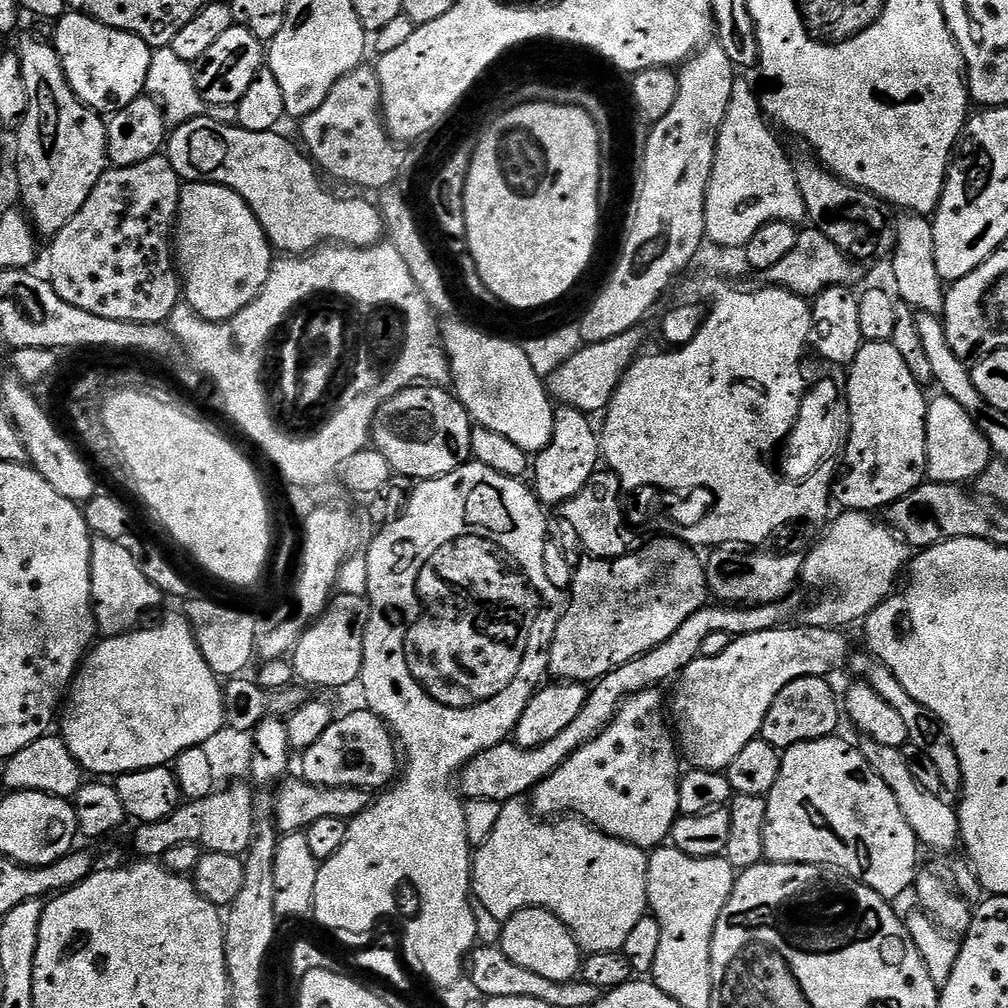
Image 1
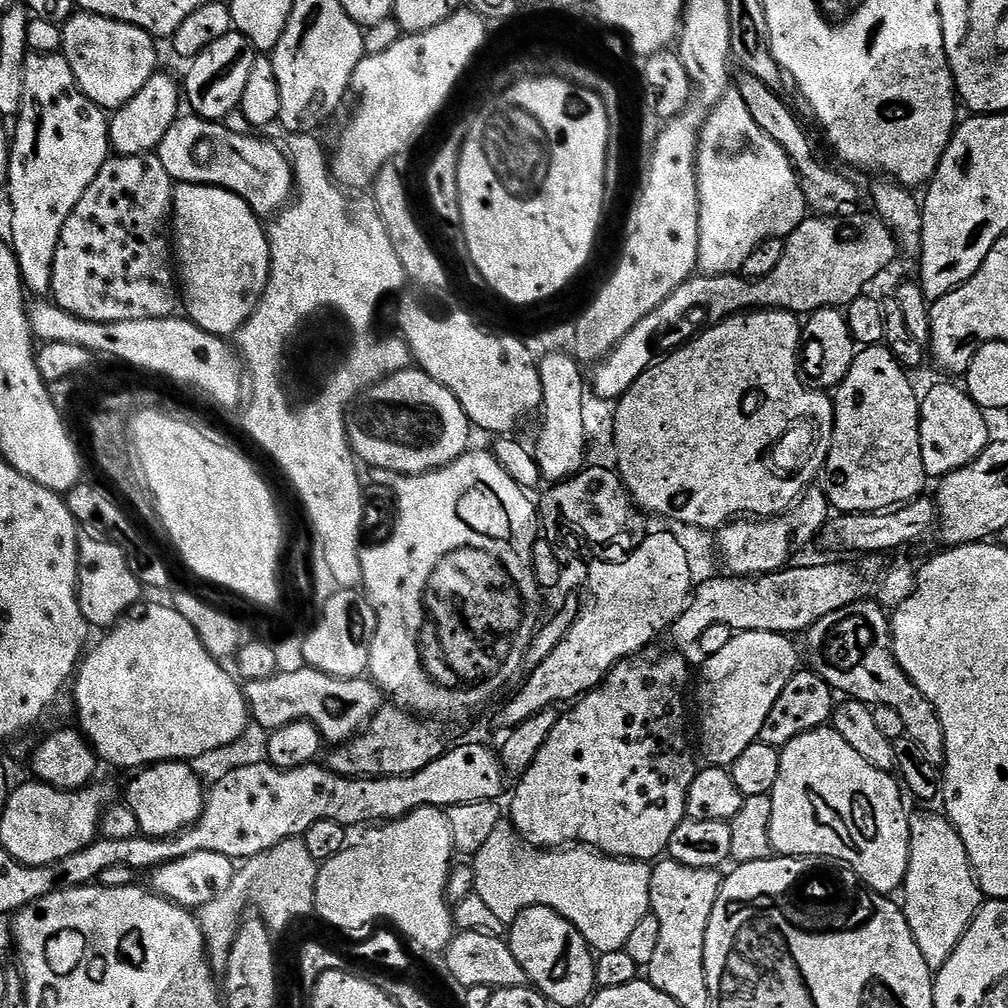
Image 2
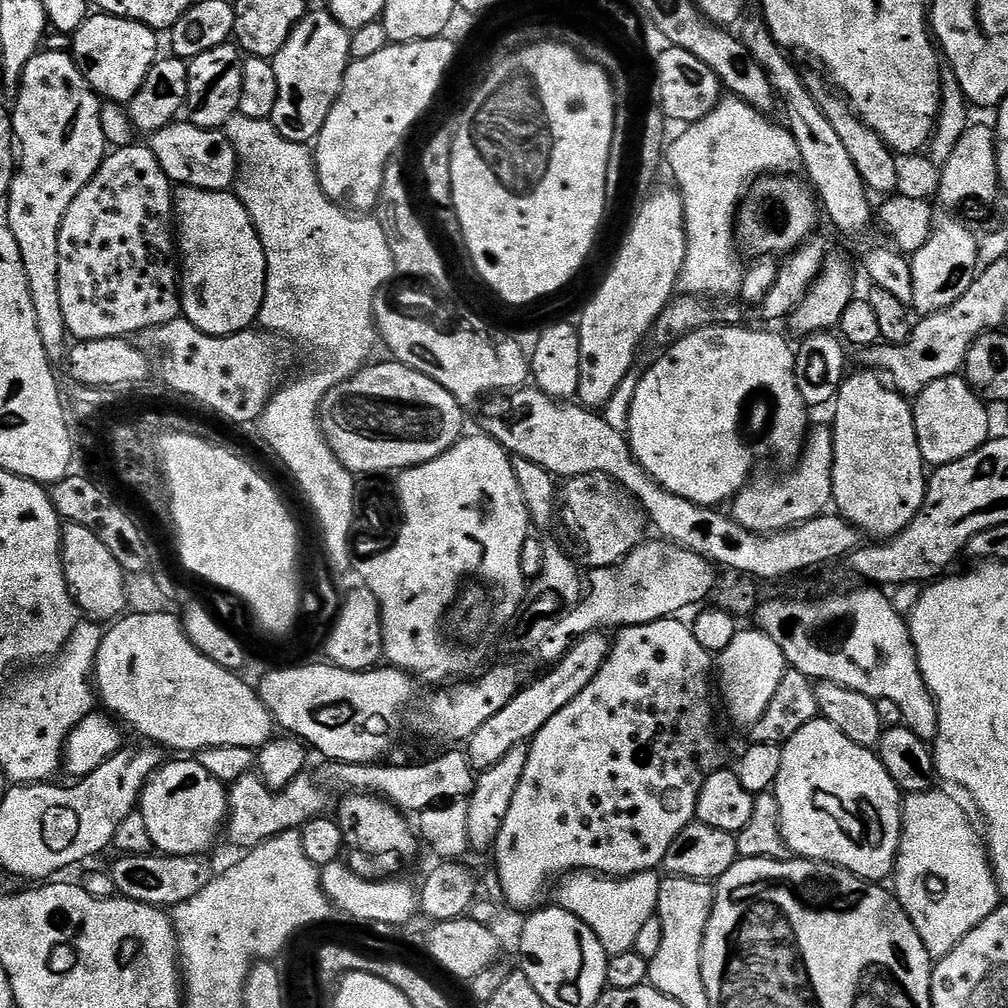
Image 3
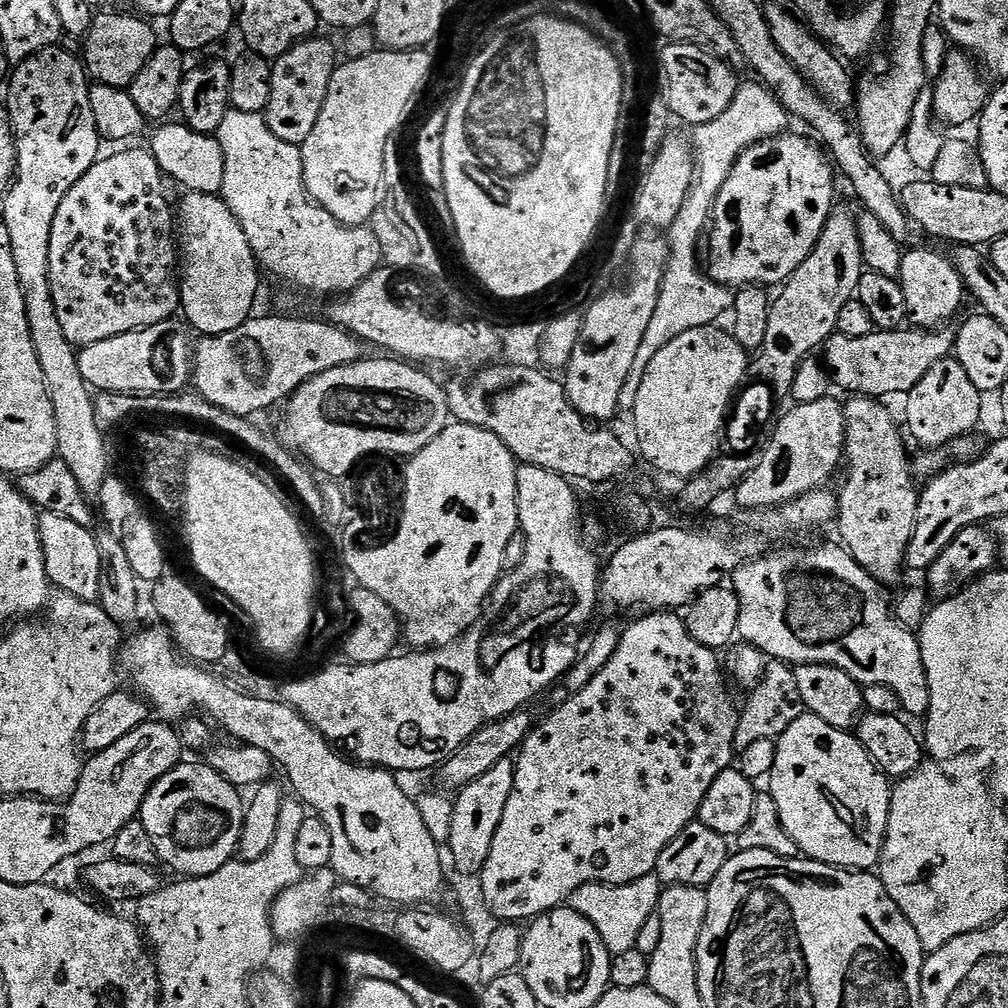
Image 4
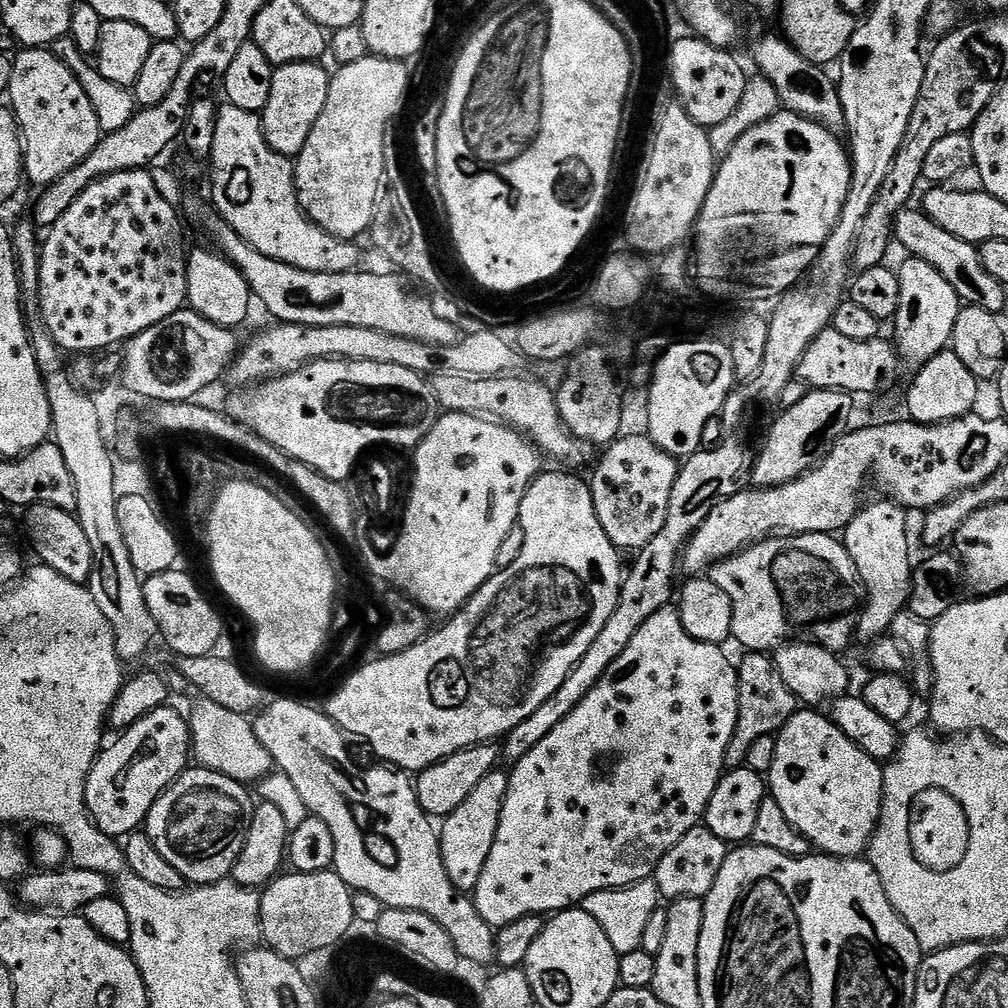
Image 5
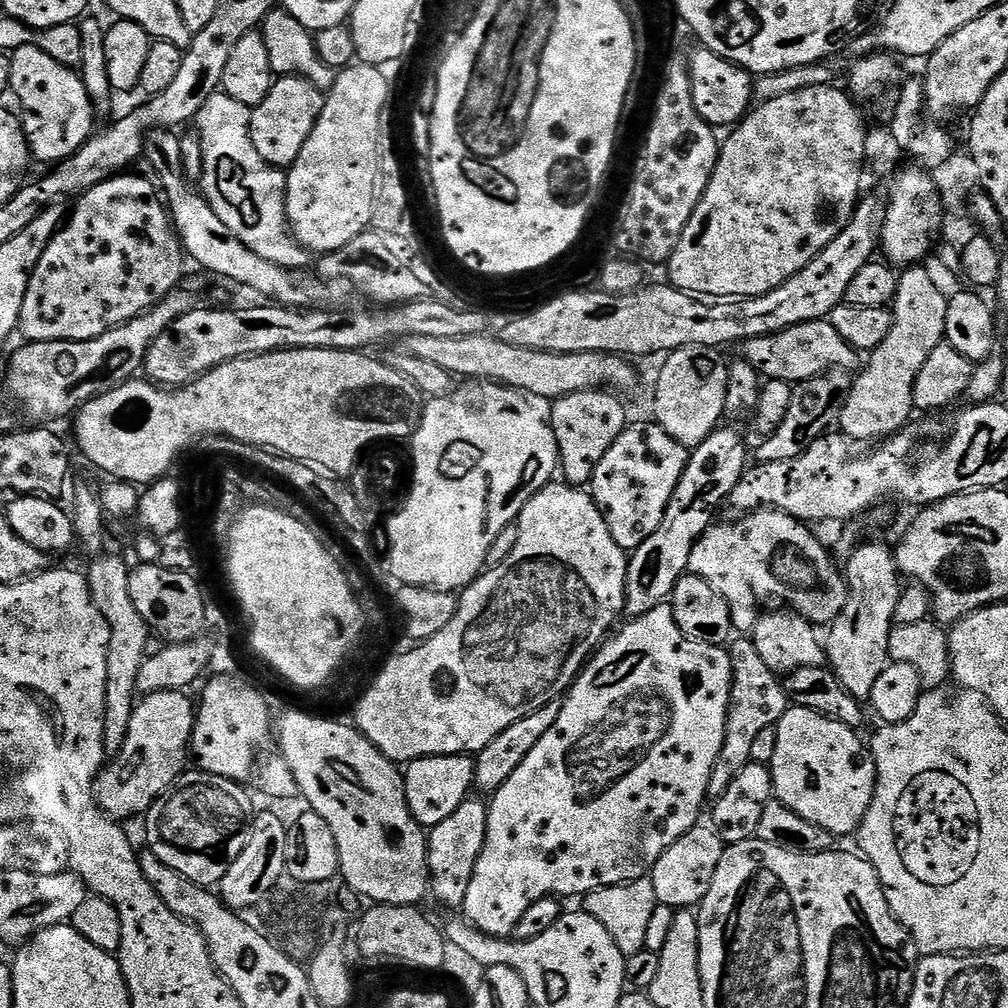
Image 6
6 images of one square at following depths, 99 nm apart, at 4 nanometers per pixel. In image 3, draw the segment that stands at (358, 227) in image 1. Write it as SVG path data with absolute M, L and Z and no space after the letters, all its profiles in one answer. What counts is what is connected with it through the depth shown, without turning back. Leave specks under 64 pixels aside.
M173 122L162 130L151 133L150 147L154 158L173 185L185 188L201 188L223 192L236 183L238 157L234 146L223 131L214 128L199 128L191 122Z

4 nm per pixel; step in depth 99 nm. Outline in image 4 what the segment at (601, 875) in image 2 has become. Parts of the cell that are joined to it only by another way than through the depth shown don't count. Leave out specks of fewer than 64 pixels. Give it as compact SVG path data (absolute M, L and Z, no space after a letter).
M655 874L643 876L629 884L583 884L574 890L570 906L582 914L582 918L586 918L594 930L598 930L598 938L602 938L606 950L617 956L635 948L643 924L651 916L657 915L661 891L660 878Z

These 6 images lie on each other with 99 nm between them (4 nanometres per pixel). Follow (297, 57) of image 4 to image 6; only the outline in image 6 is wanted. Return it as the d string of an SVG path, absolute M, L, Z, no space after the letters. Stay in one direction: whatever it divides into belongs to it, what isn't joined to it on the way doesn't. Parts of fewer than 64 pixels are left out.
M281 76L273 83L270 94L266 94L264 101L252 109L250 118L250 142L254 142L254 150L262 154L266 163L281 170L292 167L322 114L324 97L325 93L314 87L305 76Z

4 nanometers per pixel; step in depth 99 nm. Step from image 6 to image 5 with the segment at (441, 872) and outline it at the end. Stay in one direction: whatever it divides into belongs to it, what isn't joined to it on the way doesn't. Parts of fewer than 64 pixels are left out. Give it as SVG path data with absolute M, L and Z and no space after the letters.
M493 770L486 774L486 778L482 778L474 790L470 790L466 802L462 802L462 806L458 806L458 810L449 816L443 817L438 828L446 874L450 874L450 882L454 882L456 889L465 894L475 893L478 878L482 878L482 869L486 867L486 858L490 858L490 849L498 834L498 822L502 818L502 806L506 802L509 777L507 771L500 771Z

